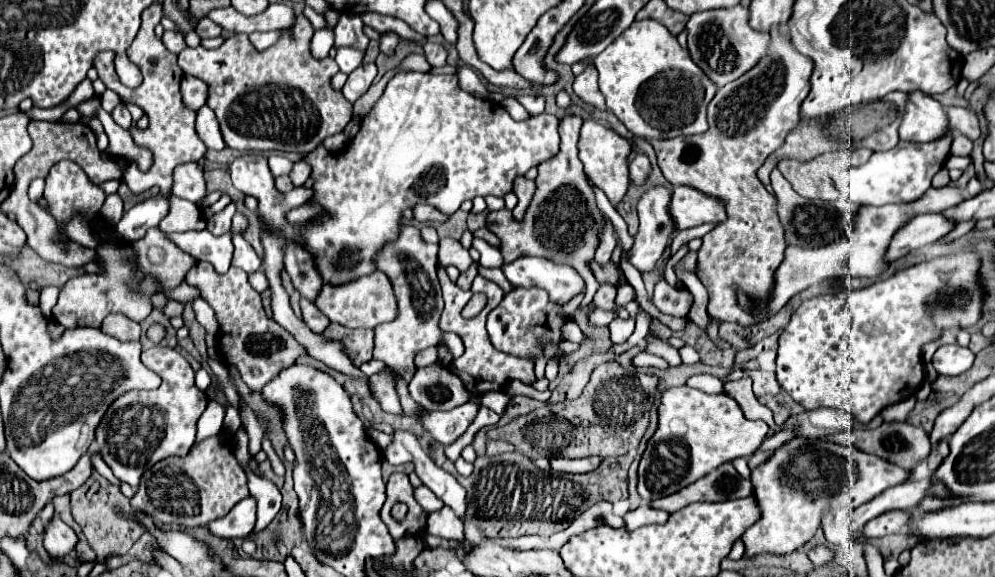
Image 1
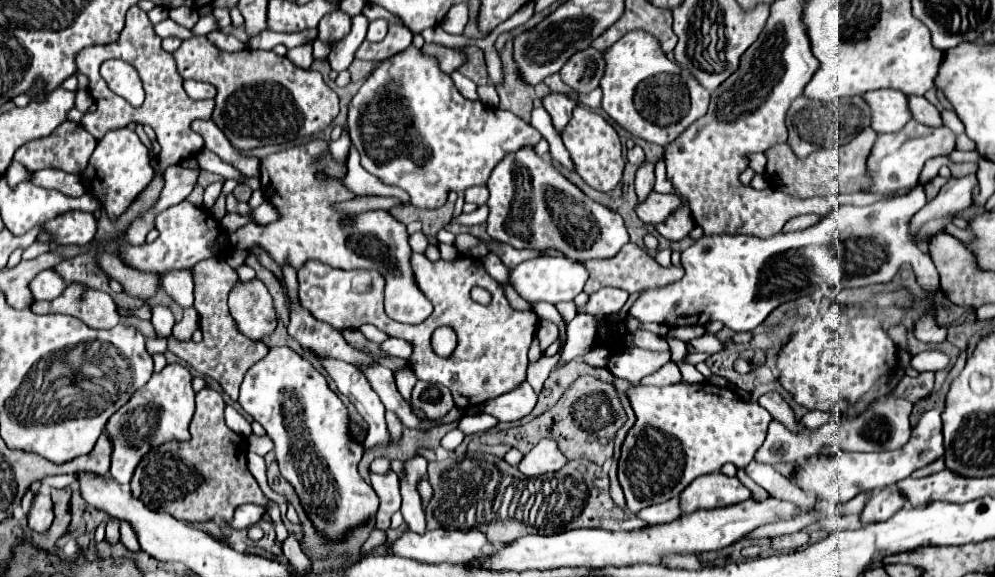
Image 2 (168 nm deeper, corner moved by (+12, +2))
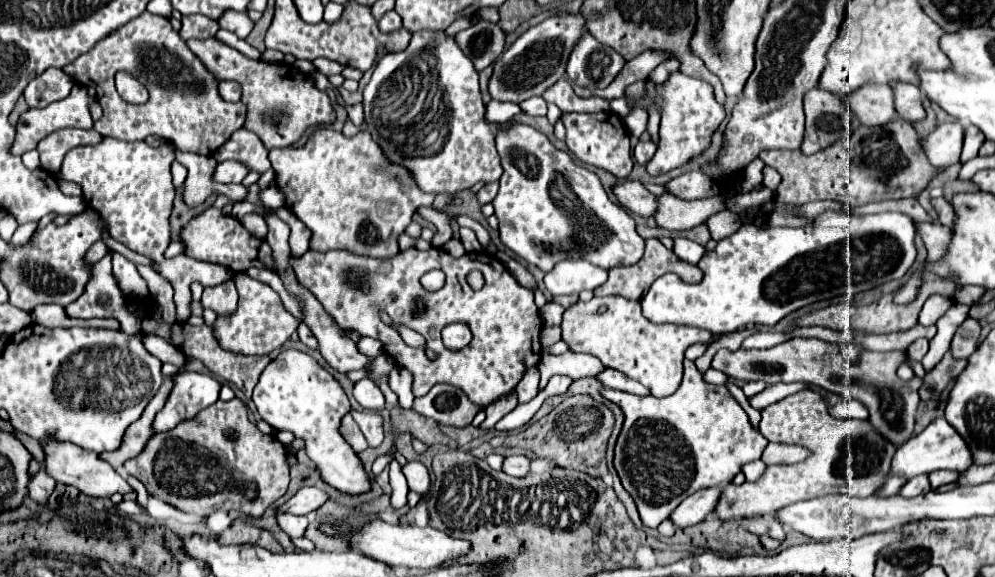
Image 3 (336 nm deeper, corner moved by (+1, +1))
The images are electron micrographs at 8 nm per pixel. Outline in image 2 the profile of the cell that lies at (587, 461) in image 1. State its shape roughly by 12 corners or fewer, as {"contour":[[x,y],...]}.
{"contour":[[553,439],[539,441],[517,469],[527,477],[561,469],[567,459]]}

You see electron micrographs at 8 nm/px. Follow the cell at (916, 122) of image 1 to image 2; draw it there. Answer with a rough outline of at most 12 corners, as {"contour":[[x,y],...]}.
{"contour":[[895,89],[861,95],[877,133],[901,129],[909,117],[907,95]]}

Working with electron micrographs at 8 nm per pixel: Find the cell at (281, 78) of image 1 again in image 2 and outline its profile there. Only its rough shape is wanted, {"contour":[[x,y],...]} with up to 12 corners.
{"contour":[[273,51],[173,53],[217,87],[213,121],[251,151],[327,129],[339,113],[319,71]]}

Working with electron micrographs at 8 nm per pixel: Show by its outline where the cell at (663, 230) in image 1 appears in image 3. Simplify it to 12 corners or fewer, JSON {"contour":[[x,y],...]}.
{"contour":[[672,72],[644,98],[626,94],[610,106],[660,110],[660,148],[650,176],[708,148],[726,118],[712,86]]}

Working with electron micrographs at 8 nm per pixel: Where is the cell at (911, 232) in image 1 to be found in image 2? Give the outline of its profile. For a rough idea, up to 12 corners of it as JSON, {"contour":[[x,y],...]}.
{"contour":[[975,175],[949,179],[911,219],[911,235],[929,219],[957,215],[973,201]]}

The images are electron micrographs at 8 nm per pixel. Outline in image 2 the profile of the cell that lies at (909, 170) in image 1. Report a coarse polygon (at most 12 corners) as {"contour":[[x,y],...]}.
{"contour":[[909,121],[879,135],[869,193],[915,187],[929,157],[949,155],[955,133]]}

